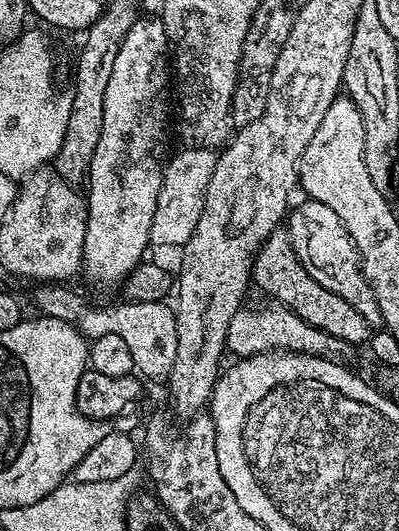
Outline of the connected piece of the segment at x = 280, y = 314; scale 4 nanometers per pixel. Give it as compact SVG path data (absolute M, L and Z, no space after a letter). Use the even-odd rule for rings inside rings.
M263 302L260 308L244 306L231 316L227 331L226 351L235 358L256 356L262 352L300 352L306 356L319 356L322 360L347 362L353 352L352 345L341 342L341 338L333 338L333 334L325 334L317 330L317 326L309 326L297 313L289 311L278 302Z

